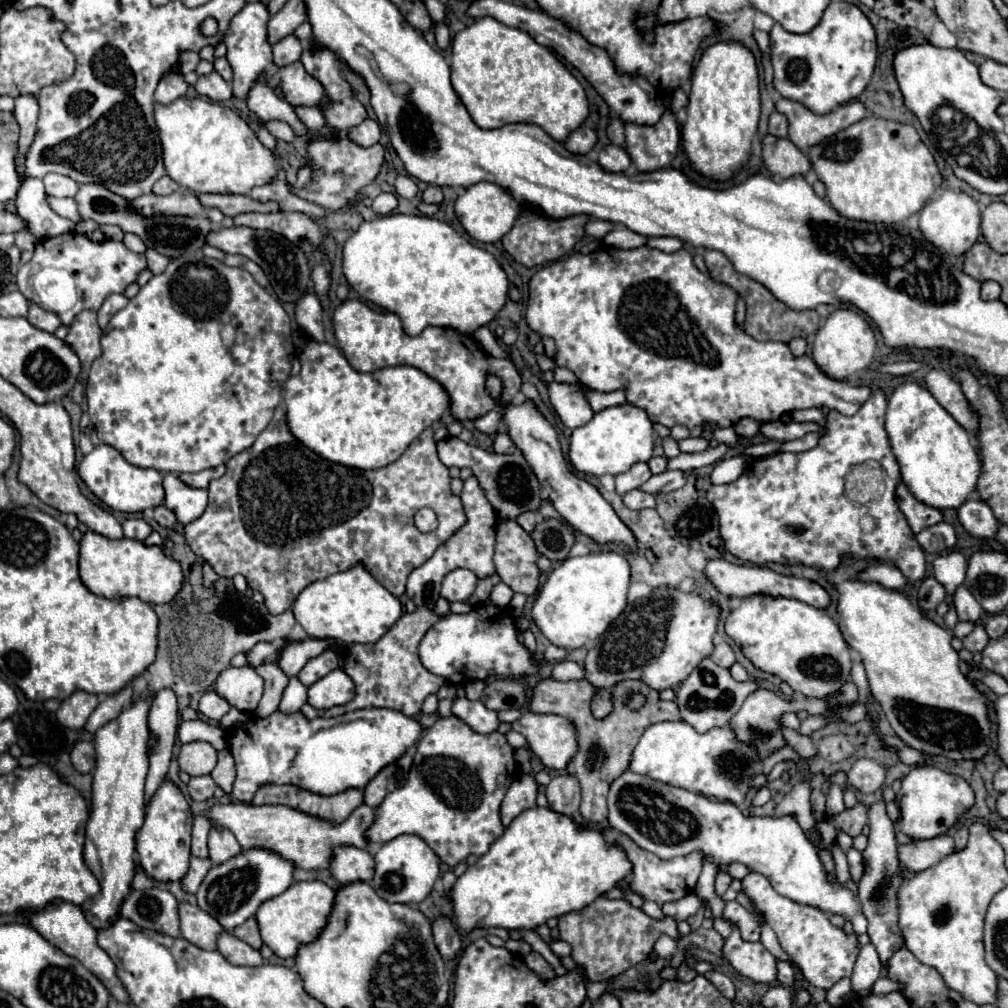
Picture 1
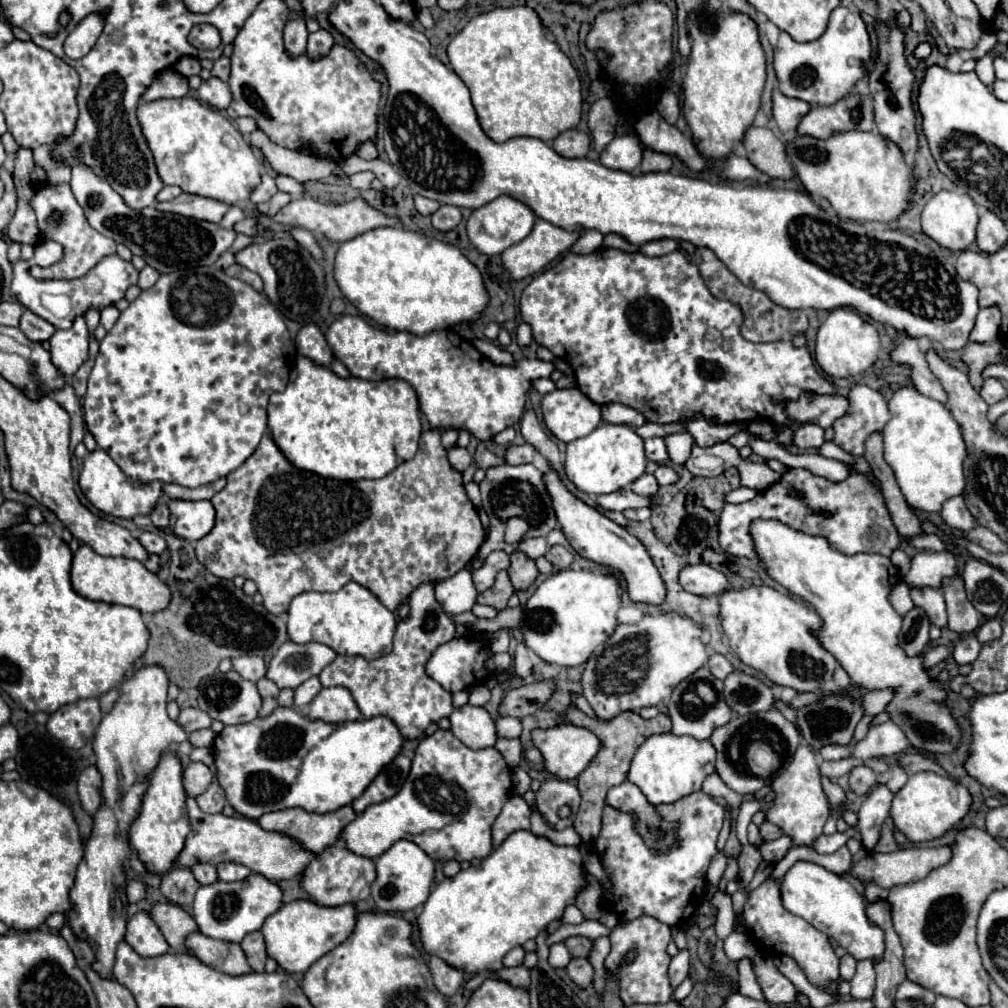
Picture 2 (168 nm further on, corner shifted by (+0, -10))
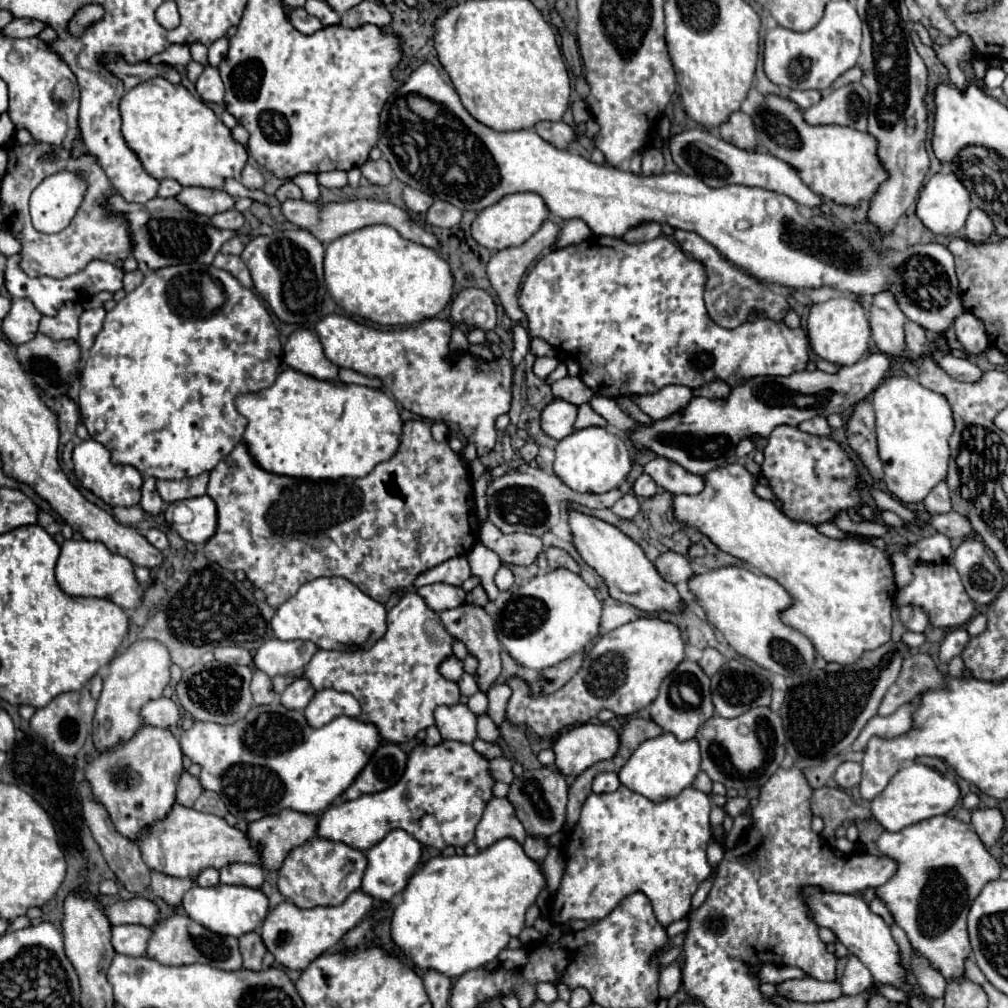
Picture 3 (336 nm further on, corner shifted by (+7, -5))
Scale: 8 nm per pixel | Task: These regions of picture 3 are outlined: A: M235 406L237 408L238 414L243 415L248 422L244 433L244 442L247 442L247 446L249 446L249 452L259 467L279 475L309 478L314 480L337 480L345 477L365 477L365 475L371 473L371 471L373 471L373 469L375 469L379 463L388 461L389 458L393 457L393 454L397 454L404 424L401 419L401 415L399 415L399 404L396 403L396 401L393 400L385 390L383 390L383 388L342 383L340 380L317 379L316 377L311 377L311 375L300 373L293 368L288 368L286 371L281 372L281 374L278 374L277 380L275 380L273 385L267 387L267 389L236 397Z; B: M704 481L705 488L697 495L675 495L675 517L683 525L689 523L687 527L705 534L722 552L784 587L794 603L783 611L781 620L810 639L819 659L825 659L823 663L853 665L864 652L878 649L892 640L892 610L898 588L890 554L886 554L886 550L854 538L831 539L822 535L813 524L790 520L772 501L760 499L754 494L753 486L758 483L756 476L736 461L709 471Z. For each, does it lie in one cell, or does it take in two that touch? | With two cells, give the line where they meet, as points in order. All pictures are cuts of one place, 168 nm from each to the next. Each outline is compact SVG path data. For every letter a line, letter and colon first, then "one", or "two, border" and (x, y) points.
A: one
B: one

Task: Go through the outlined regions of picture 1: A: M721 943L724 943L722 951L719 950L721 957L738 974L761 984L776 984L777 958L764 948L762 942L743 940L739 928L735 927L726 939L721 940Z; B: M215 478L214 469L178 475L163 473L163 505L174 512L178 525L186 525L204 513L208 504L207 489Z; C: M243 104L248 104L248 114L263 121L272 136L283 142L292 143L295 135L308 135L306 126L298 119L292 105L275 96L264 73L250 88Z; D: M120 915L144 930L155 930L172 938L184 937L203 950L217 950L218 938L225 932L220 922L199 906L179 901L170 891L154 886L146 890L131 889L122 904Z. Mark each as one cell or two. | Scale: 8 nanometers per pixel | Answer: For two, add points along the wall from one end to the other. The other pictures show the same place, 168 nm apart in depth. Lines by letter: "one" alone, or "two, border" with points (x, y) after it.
A: one
B: two, border (177, 477), (187, 485), (206, 489)
C: two, border (264, 123), (270, 119), (281, 119), (291, 127), (295, 134)
D: two, border (180, 901), (178, 903), (178, 914), (181, 936)

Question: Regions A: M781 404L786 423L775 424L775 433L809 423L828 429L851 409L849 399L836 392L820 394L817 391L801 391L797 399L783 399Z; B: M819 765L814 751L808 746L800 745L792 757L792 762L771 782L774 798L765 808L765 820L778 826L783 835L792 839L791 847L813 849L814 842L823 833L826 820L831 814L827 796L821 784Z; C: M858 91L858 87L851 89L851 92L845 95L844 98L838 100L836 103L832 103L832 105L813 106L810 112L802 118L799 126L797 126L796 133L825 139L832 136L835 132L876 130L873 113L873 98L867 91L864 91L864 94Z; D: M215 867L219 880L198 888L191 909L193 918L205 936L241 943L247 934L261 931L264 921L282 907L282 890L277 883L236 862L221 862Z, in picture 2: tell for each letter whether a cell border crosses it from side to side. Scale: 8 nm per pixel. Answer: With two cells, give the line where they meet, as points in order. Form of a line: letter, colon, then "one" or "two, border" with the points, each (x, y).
A: one
B: one
C: one
D: two, border (252, 872), (248, 877), (241, 880), (219, 880)

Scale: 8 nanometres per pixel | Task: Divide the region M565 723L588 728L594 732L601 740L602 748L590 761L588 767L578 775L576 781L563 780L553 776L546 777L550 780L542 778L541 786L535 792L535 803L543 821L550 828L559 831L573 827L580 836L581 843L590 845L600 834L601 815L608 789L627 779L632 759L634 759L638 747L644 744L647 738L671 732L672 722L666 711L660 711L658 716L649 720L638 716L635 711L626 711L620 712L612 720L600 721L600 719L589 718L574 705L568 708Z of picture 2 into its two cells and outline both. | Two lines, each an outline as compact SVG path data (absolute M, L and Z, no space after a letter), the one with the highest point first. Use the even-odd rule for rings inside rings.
M576 705L568 708L565 715L565 723L574 724L594 732L602 742L602 748L596 754L596 757L590 761L588 767L578 775L576 779L577 788L581 797L579 810L574 819L573 828L580 836L581 843L590 845L601 830L601 815L603 806L605 806L606 794L609 788L624 782L628 777L628 771L634 759L634 754L641 744L644 744L647 738L658 734L671 732L672 722L666 711L660 711L658 716L646 720L635 711L620 712L612 720L600 721L600 719L589 718L584 712L578 710Z
M548 776L535 792L535 803L545 824L554 830L573 827L581 797L576 781Z

